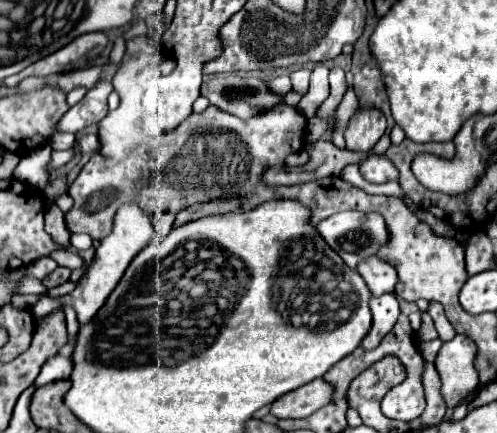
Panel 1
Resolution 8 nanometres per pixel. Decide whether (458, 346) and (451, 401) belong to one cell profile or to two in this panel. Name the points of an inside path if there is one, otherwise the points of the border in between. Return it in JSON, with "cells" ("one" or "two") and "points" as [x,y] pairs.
{"cells":"one","points":[[458,374]]}

